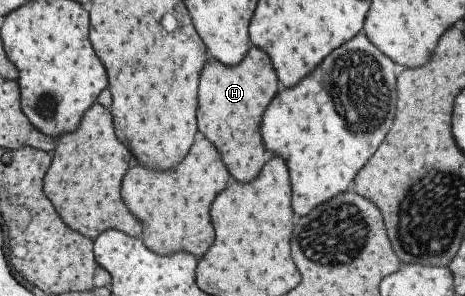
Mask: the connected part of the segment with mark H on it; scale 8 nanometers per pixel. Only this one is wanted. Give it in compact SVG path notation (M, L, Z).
M250 46L244 59L237 66L223 66L218 61L212 61L206 63L200 73L196 111L198 131L216 147L216 151L224 159L224 167L240 183L252 181L266 163L268 153L264 153L258 125L266 103L270 103L276 91L278 81L270 59L254 46Z

